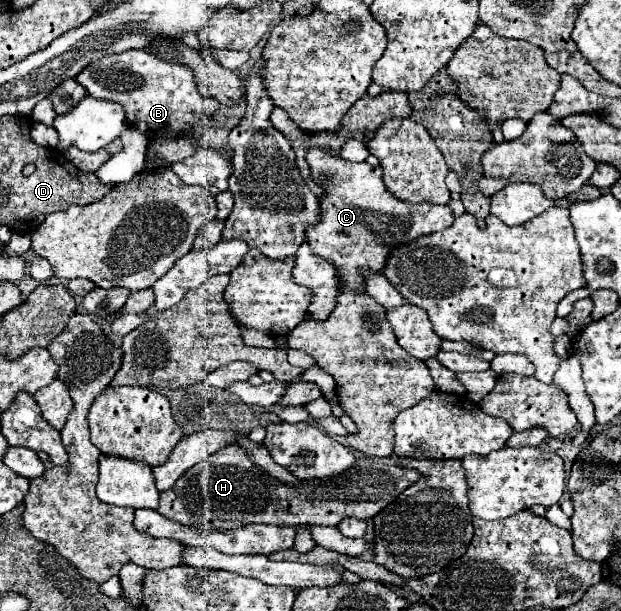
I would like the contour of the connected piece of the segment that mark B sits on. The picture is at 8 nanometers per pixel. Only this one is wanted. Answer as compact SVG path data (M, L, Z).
M127 50L123 54L111 54L97 62L91 62L77 82L89 92L89 96L109 102L119 102L127 112L129 126L141 130L149 142L153 140L177 140L189 132L199 132L201 116L213 120L219 100L199 94L195 72L185 64L165 62L149 50Z

